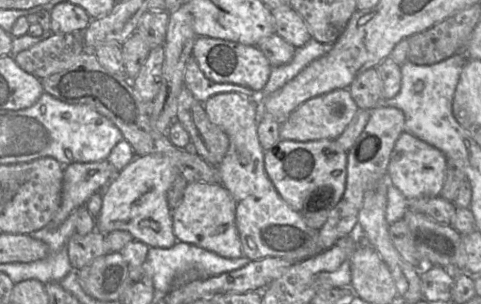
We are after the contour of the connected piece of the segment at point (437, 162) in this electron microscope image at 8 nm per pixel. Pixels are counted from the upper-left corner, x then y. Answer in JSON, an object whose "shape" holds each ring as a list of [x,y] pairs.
{"shape":[[[403,132],[397,139],[388,165],[388,182],[407,200],[419,197],[439,197],[444,185],[447,157],[435,147]]]}

